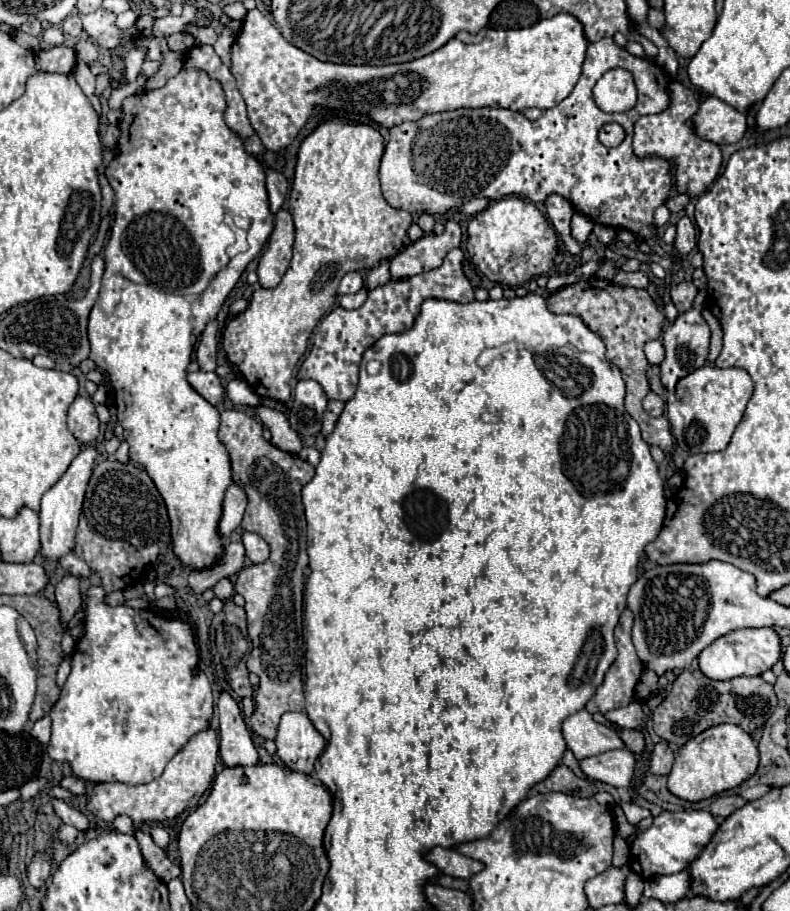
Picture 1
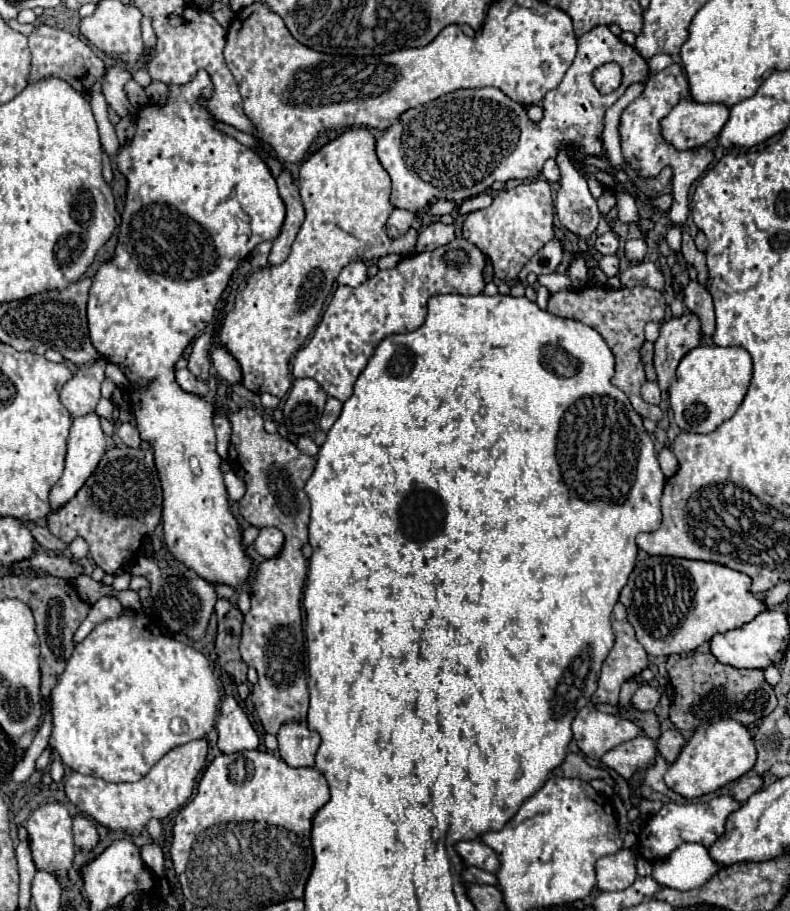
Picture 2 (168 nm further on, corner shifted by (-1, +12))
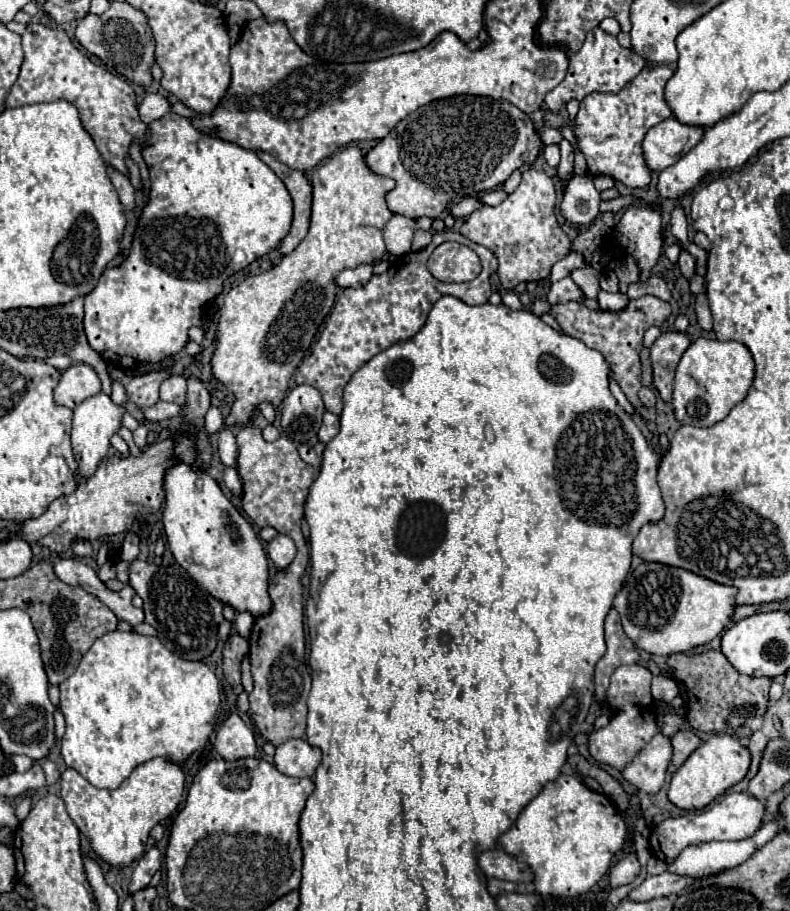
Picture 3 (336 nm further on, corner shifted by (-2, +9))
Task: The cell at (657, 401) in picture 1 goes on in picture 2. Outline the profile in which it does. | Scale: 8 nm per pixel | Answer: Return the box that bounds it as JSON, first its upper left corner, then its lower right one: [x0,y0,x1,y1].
[641,382,661,404]

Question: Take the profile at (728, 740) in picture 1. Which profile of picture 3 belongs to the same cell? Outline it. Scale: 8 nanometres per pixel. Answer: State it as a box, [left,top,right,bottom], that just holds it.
[668,733,750,809]

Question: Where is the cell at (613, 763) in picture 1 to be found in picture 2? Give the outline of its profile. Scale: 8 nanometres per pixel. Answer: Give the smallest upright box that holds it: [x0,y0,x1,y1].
[601,736,657,778]

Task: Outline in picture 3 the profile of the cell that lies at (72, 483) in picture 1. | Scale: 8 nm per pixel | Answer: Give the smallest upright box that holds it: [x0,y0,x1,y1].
[72,393,126,477]

